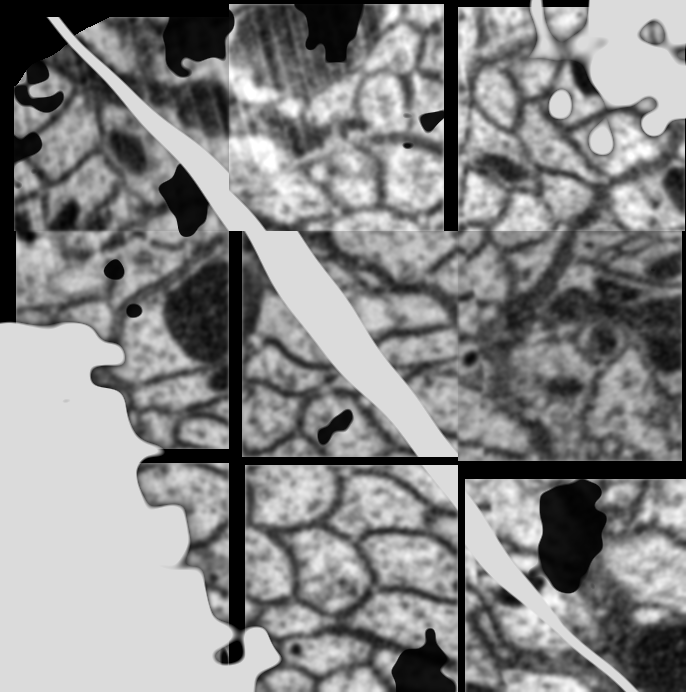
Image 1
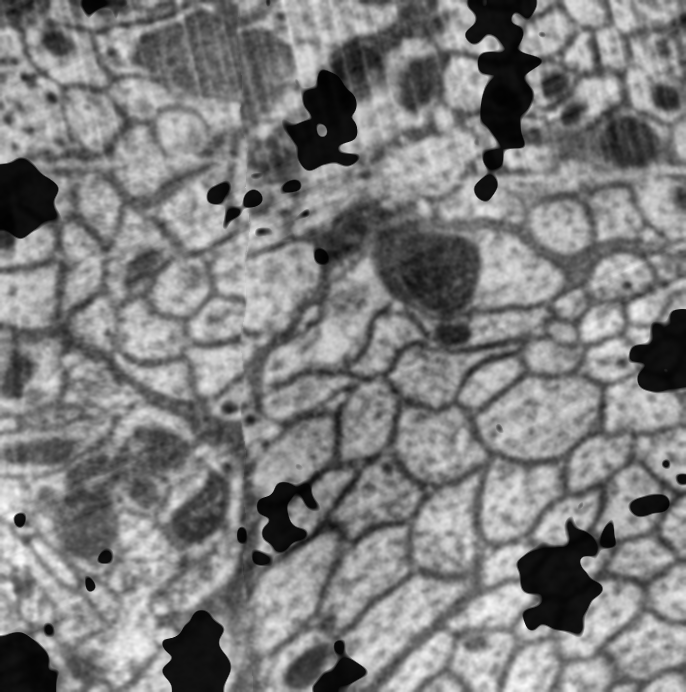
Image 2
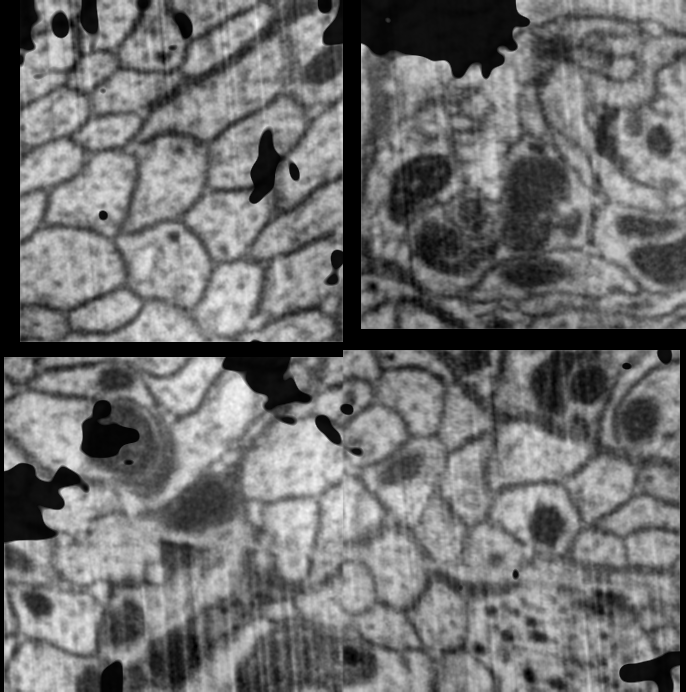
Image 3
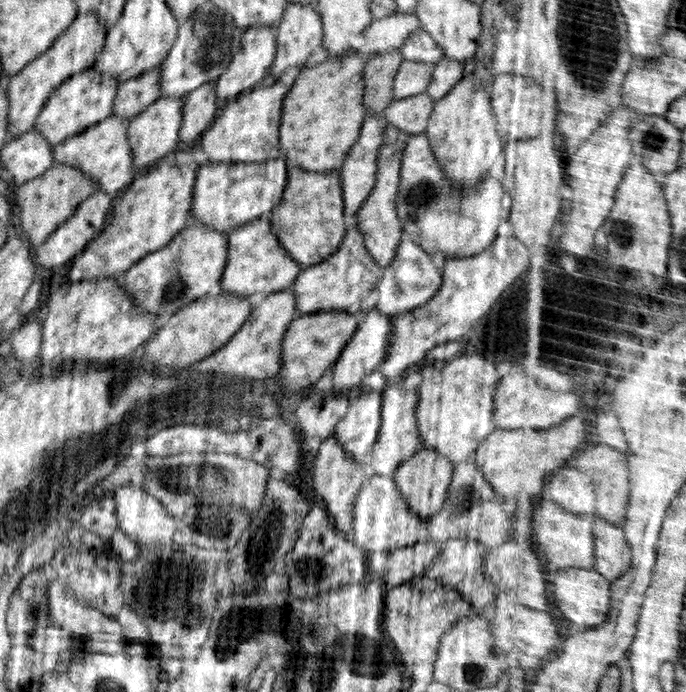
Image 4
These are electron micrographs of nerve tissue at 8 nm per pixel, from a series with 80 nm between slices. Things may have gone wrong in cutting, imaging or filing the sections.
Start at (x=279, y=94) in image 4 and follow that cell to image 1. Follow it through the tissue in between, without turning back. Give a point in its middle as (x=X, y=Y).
(x=254, y=562)

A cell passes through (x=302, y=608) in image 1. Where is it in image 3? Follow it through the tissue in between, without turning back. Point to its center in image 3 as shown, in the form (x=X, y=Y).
(x=111, y=133)

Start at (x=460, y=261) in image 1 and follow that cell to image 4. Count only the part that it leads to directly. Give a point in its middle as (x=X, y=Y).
(x=398, y=439)

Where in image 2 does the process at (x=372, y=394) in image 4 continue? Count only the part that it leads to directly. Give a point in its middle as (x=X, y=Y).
(x=214, y=367)

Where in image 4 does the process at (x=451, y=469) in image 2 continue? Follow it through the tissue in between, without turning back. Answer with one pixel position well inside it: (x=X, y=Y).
(x=309, y=222)

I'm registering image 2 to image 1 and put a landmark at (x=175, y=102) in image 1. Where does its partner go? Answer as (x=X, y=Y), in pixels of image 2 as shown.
(x=379, y=52)

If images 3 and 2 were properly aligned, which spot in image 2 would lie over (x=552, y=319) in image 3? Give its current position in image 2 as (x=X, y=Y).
(x=47, y=400)

